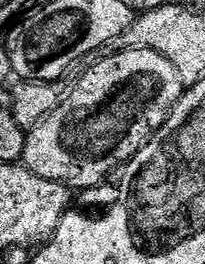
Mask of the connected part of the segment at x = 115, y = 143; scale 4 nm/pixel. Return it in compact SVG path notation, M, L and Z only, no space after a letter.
M125 49L105 59L97 58L95 62L69 89L68 96L65 99L63 96L52 112L27 132L22 163L37 180L61 183L64 187L99 188L111 171L119 172L163 128L172 114L172 106L182 94L182 81L174 65L157 51Z

